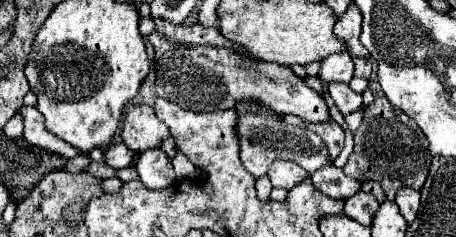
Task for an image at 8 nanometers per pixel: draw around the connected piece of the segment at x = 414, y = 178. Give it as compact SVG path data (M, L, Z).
M378 96L370 106L366 106L362 124L354 132L354 152L348 158L344 172L358 180L364 180L370 172L370 180L388 182L392 200L402 186L422 190L430 162L432 154L428 152L428 140L424 138L424 132L416 126L416 122L410 116L406 116L402 110L392 108L388 98Z

